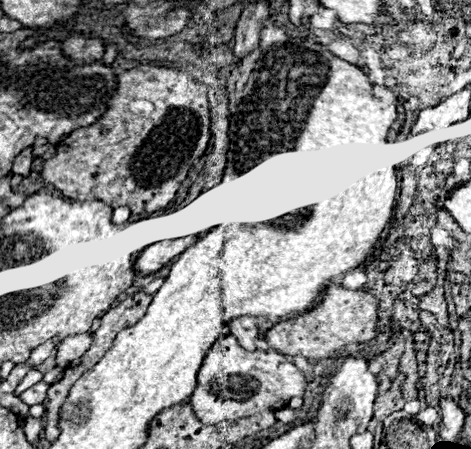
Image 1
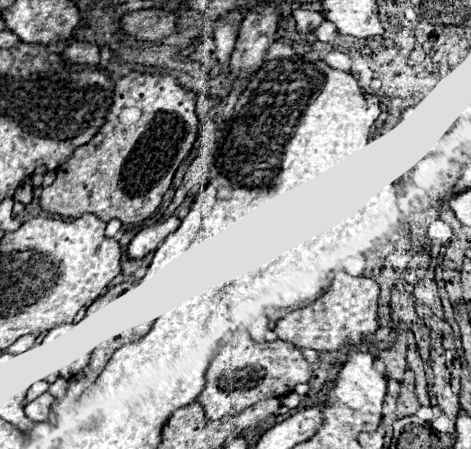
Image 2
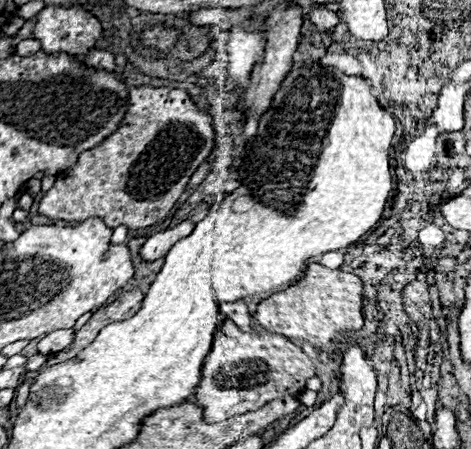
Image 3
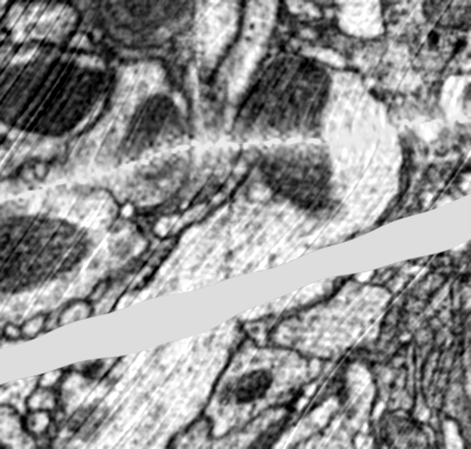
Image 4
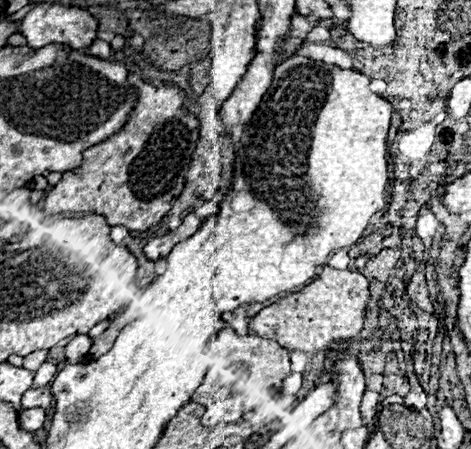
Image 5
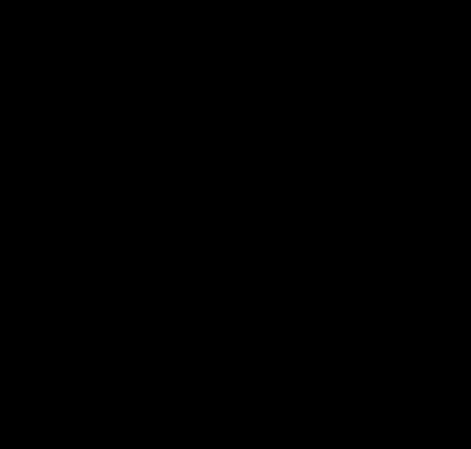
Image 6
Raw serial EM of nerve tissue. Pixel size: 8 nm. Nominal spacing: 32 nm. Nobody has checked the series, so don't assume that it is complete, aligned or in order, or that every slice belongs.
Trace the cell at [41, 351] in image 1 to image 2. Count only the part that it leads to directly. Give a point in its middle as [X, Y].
[27, 342]

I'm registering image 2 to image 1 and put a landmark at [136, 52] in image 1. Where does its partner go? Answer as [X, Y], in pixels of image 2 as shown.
[128, 57]

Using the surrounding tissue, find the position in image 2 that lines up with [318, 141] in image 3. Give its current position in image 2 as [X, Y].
[293, 121]

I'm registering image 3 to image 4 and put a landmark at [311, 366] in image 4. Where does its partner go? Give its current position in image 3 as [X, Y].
[310, 357]

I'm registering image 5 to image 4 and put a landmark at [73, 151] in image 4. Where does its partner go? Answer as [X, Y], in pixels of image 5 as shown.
[87, 160]

